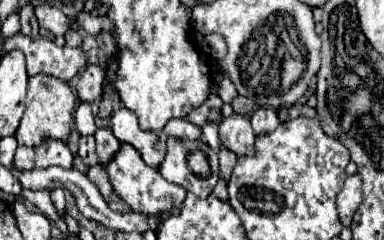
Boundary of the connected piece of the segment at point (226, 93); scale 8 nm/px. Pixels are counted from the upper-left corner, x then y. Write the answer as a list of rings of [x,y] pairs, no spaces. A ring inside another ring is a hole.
[[[224,75],[224,79],[222,79],[222,83],[220,83],[218,95],[222,97],[222,101],[224,101],[224,103],[230,103],[230,101],[238,95],[238,93],[234,91],[234,85],[230,83],[230,79],[226,79],[226,75]]]

